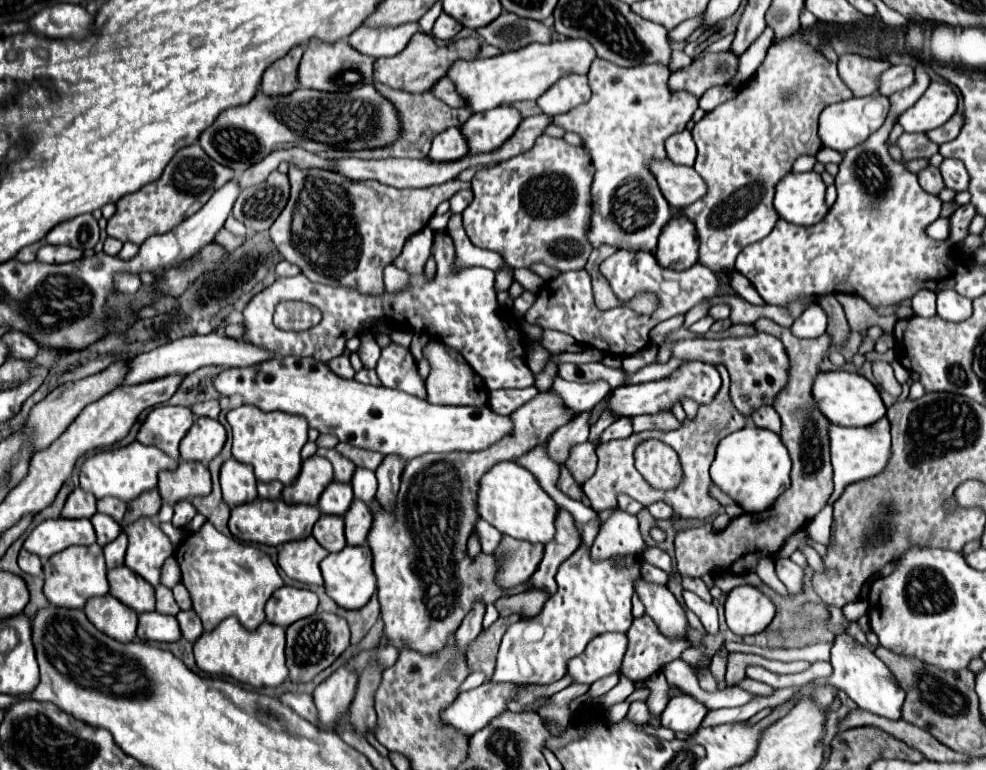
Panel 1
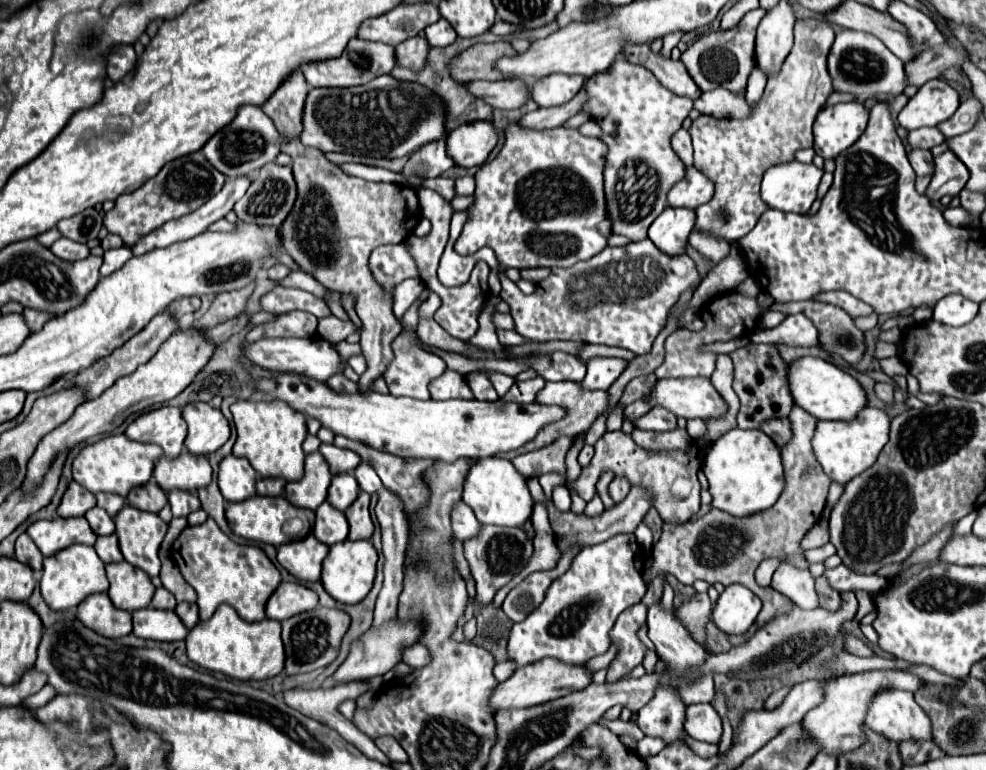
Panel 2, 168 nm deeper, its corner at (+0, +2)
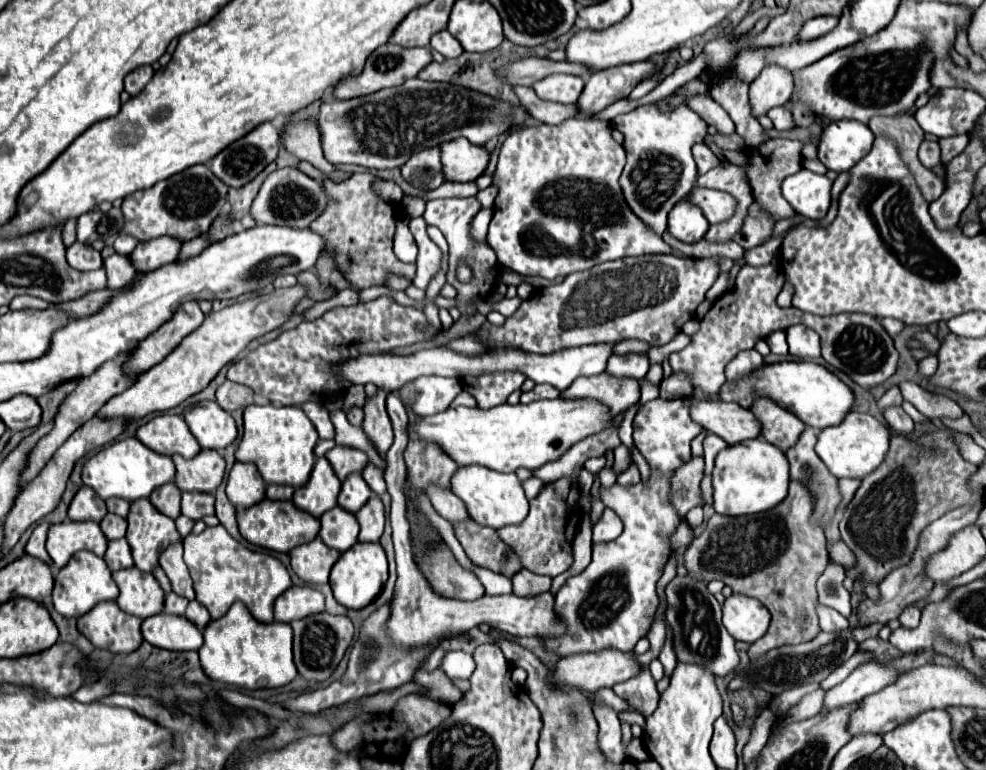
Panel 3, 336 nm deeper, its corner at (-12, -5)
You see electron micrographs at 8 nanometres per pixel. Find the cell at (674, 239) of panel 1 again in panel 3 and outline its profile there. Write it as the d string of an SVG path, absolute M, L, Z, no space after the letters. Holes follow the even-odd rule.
M686 196L686 200L680 200L680 204L676 204L676 208L668 214L668 228L674 238L692 244L704 238L710 224L700 208L696 208L696 204L692 204Z

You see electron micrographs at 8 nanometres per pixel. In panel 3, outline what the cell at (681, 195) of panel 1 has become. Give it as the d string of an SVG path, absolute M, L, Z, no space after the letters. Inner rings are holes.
M694 188L690 194L690 200L702 208L710 224L720 224L730 220L738 204L736 198L732 198L728 192L710 190L710 188Z

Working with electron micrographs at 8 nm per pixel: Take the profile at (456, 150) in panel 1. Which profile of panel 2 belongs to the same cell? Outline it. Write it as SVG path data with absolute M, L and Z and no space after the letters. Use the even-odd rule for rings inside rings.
M442 137L438 141L426 143L418 151L414 151L402 171L406 177L418 175L418 177L428 179L428 177L440 177L450 167L454 167L454 161L452 161L452 157L448 157L446 139Z

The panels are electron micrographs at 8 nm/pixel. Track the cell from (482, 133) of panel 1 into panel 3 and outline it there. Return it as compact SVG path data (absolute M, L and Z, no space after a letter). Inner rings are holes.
M464 138L450 140L440 146L440 160L444 164L446 182L472 182L484 174L490 154L484 146L474 146Z

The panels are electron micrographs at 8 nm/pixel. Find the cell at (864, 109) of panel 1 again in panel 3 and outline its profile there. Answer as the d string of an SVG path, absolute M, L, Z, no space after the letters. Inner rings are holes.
M838 120L824 128L818 144L820 162L834 172L850 170L872 148L872 130L856 120Z

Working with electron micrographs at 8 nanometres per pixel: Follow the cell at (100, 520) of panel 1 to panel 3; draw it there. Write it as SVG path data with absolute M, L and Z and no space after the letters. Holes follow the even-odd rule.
M106 514L100 522L100 528L108 540L118 540L126 534L126 520L116 514Z

